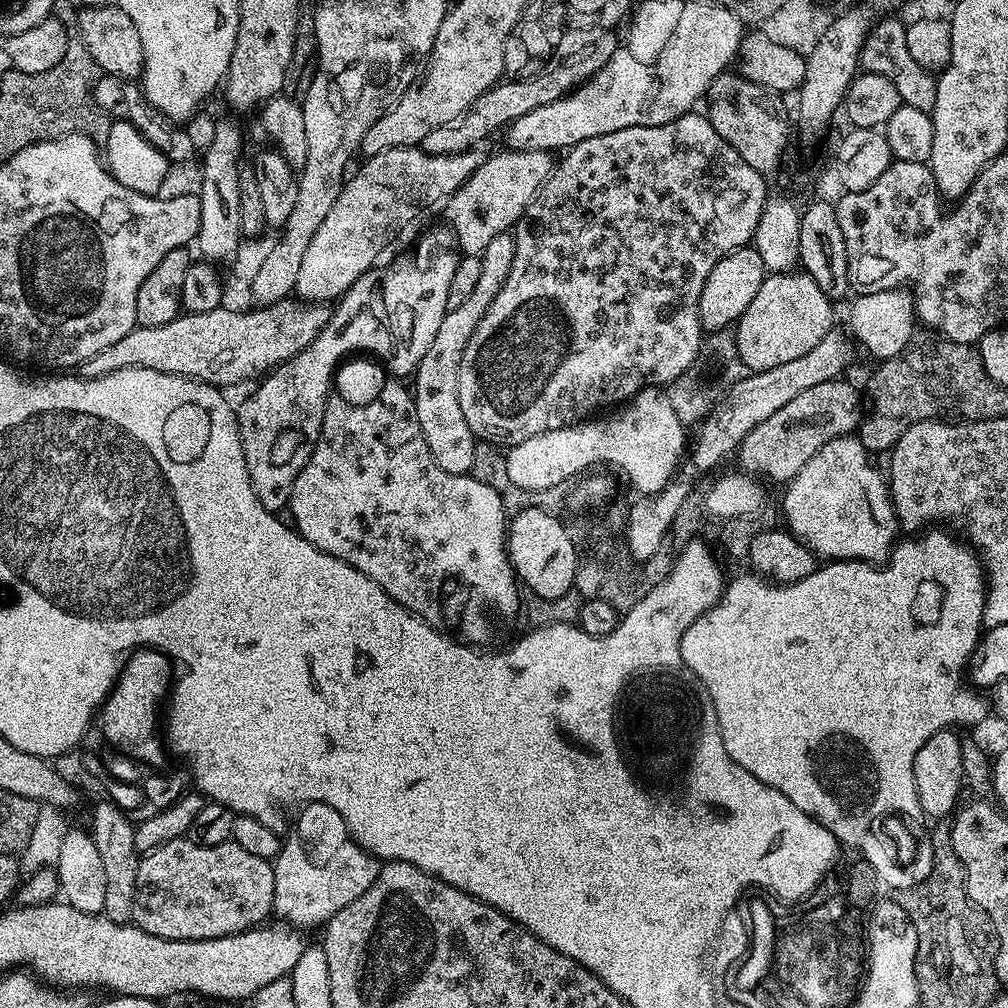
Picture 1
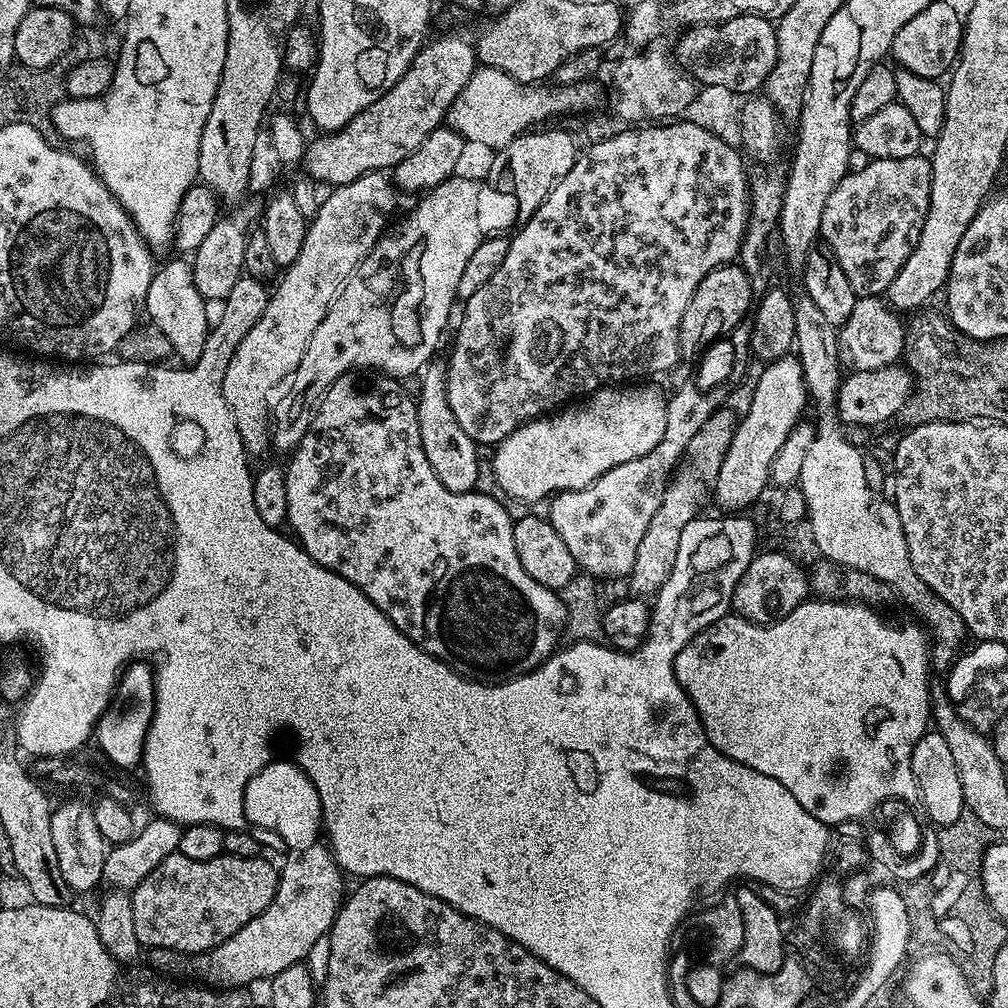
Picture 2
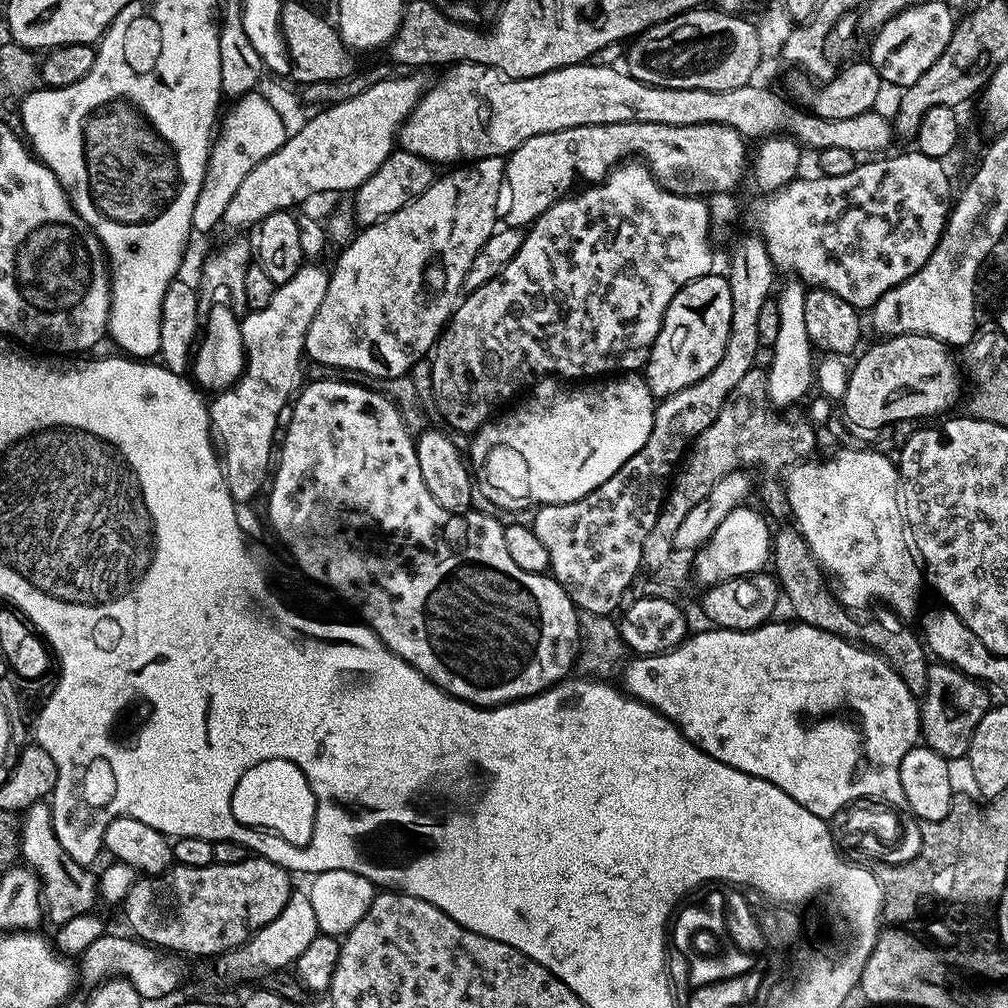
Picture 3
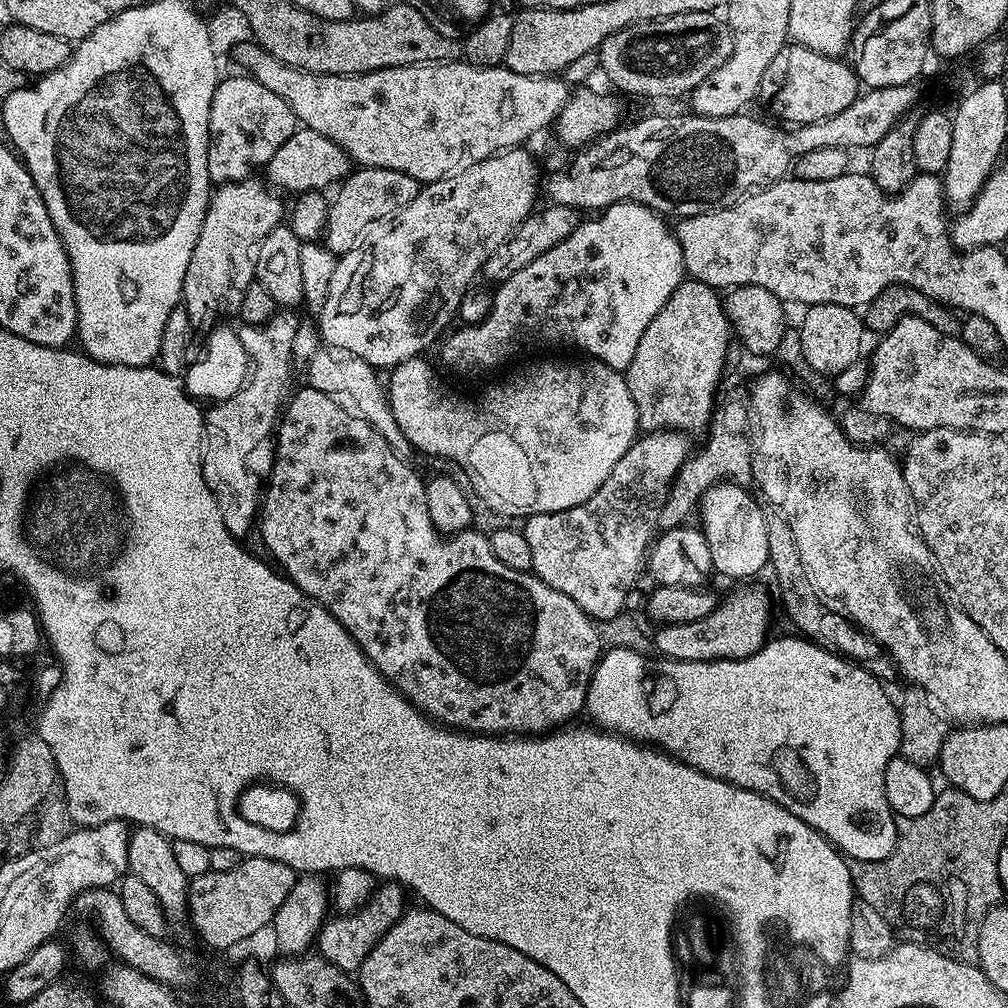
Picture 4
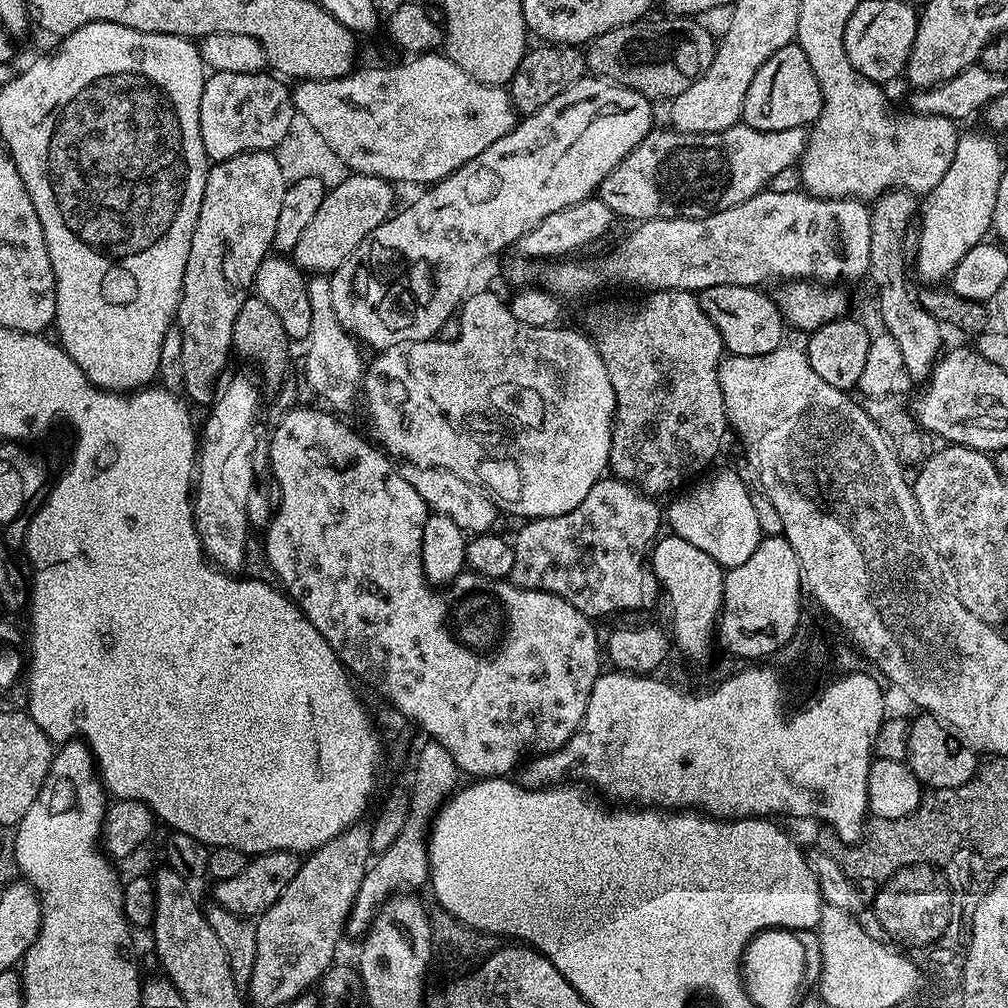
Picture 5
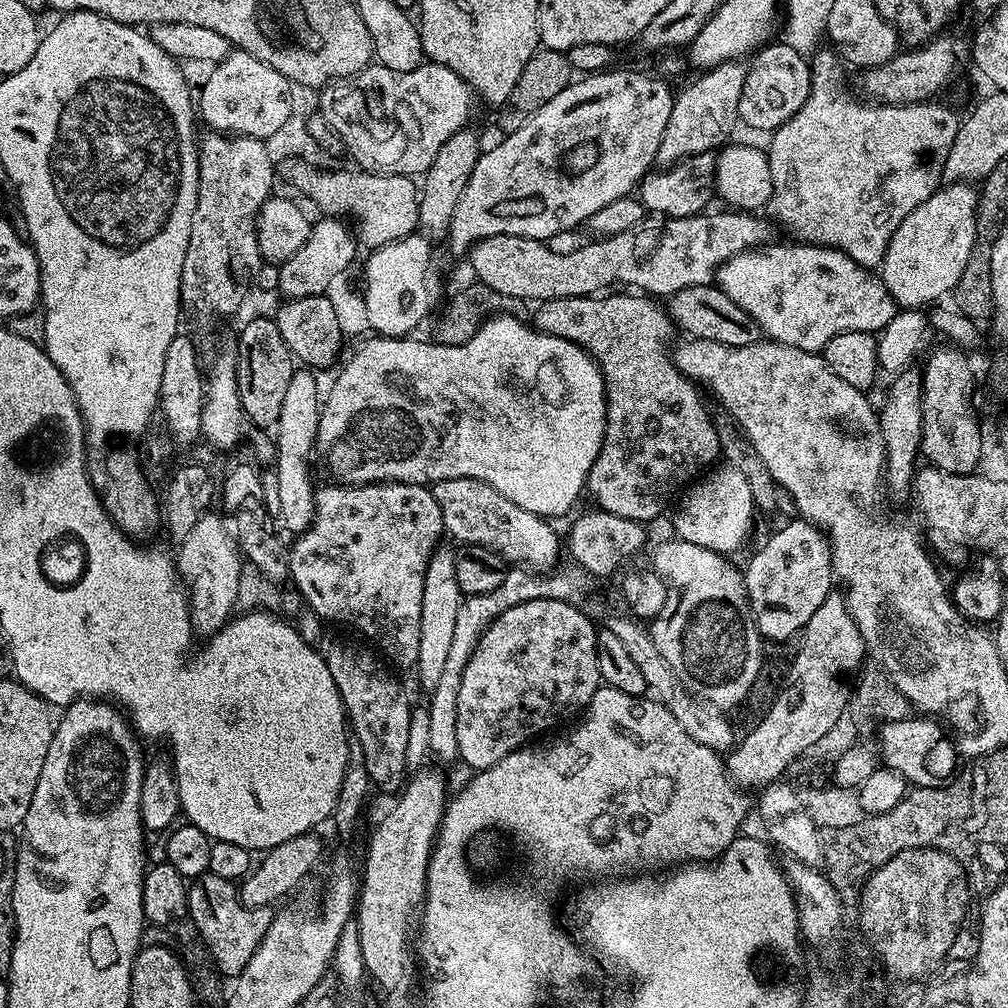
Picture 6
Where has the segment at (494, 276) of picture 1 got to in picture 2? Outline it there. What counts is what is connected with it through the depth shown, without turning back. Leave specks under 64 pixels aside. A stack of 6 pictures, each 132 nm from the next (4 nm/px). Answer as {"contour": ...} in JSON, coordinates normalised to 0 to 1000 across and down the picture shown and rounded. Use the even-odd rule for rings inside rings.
{"contour":[[[430,355],[421,362],[416,370],[417,390],[412,390],[415,407],[415,427],[419,431],[419,446],[423,450],[423,458],[427,458],[431,470],[435,470],[435,478],[442,482],[442,486],[466,488],[471,485],[474,466],[478,453],[474,449],[474,441],[468,438],[466,431],[454,423],[450,415],[450,407],[446,407],[446,397],[442,395],[442,375],[444,362],[439,356]]]}

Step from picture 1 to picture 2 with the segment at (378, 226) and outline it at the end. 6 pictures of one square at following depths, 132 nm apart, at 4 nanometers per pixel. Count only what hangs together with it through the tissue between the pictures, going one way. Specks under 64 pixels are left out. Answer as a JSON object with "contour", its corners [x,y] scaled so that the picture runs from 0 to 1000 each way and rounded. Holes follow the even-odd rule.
{"contour":[[[361,171],[359,177],[351,177],[351,181],[332,184],[324,195],[318,197],[315,212],[306,219],[304,236],[300,240],[300,248],[296,248],[296,256],[281,267],[277,275],[278,283],[269,287],[266,303],[260,315],[252,319],[248,331],[236,339],[236,347],[232,347],[232,355],[228,355],[228,363],[224,363],[224,371],[220,375],[220,391],[228,403],[228,411],[232,411],[232,419],[236,423],[236,431],[242,439],[247,453],[254,454],[268,444],[268,397],[266,392],[273,381],[281,382],[289,374],[290,368],[300,359],[300,351],[304,351],[306,337],[315,327],[315,319],[323,315],[330,298],[341,286],[342,280],[349,275],[349,269],[367,252],[367,248],[377,239],[387,219],[394,213],[393,194],[395,188],[388,178],[384,179],[381,171]]]}

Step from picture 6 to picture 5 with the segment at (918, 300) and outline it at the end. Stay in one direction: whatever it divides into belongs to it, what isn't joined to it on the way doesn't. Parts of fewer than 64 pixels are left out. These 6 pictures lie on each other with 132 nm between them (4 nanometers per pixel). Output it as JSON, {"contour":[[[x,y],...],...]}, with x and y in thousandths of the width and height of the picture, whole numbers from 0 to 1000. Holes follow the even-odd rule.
{"contour":[[[956,131],[952,136],[950,145],[946,149],[946,161],[942,161],[942,169],[938,169],[938,175],[935,177],[935,181],[931,181],[931,185],[927,185],[927,188],[923,188],[916,195],[915,201],[911,206],[911,226],[913,222],[913,235],[909,238],[909,266],[907,262],[907,270],[914,274],[917,278],[922,278],[922,283],[929,284],[932,278],[939,279],[944,273],[946,264],[950,264],[950,260],[954,260],[954,256],[959,252],[959,250],[964,247],[966,244],[970,244],[979,234],[981,233],[984,217],[986,216],[986,196],[990,192],[990,177],[994,177],[994,173],[998,170],[998,163],[996,159],[992,156],[992,147],[979,135],[981,132],[976,131]]]}

